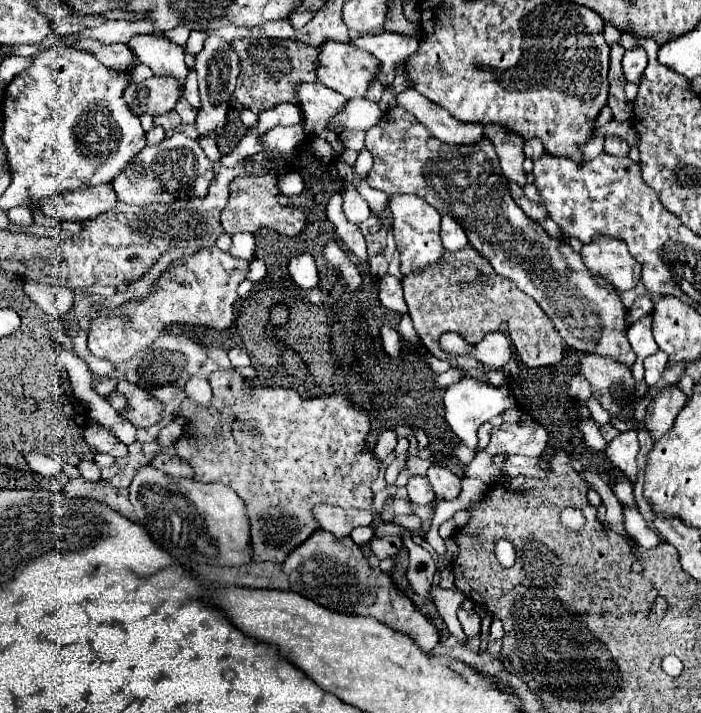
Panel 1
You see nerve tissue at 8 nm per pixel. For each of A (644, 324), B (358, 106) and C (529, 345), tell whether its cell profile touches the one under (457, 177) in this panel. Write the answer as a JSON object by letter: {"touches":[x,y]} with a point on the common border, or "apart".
{"A":{"touches":[630,346]},"B":{"touches":[375,123]},"C":{"touches":[522,291]}}

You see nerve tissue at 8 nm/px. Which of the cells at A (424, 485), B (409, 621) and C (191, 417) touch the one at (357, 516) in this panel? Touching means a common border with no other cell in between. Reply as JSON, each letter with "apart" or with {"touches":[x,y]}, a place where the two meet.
{"A":"apart","B":{"touches":[334,535]},"C":{"touches":[334,505]}}

